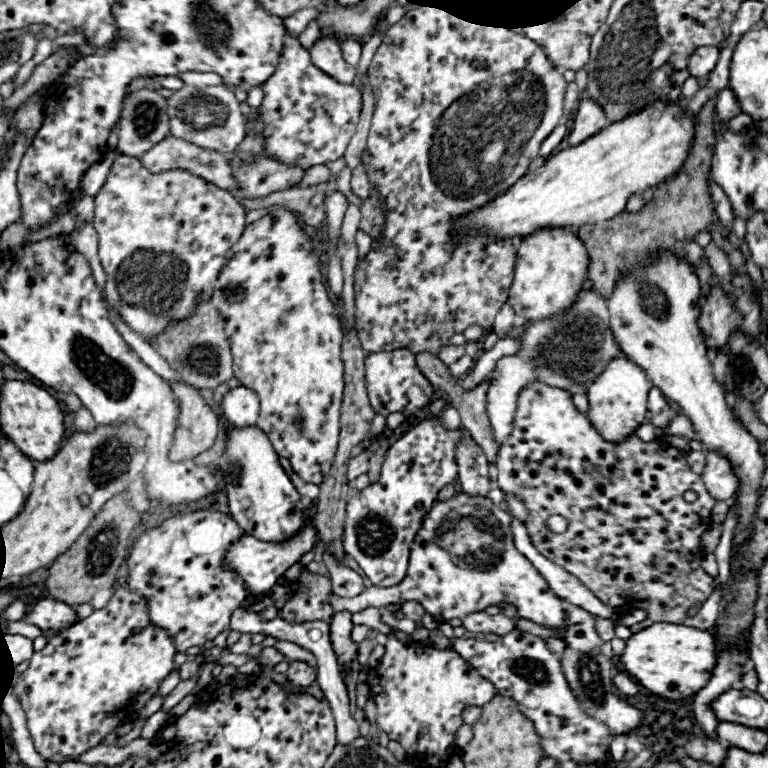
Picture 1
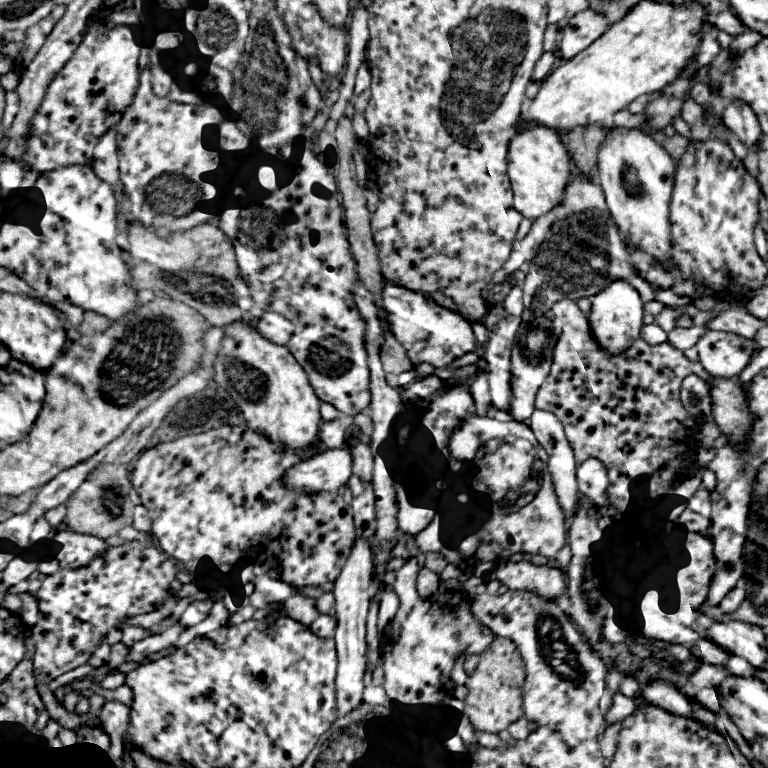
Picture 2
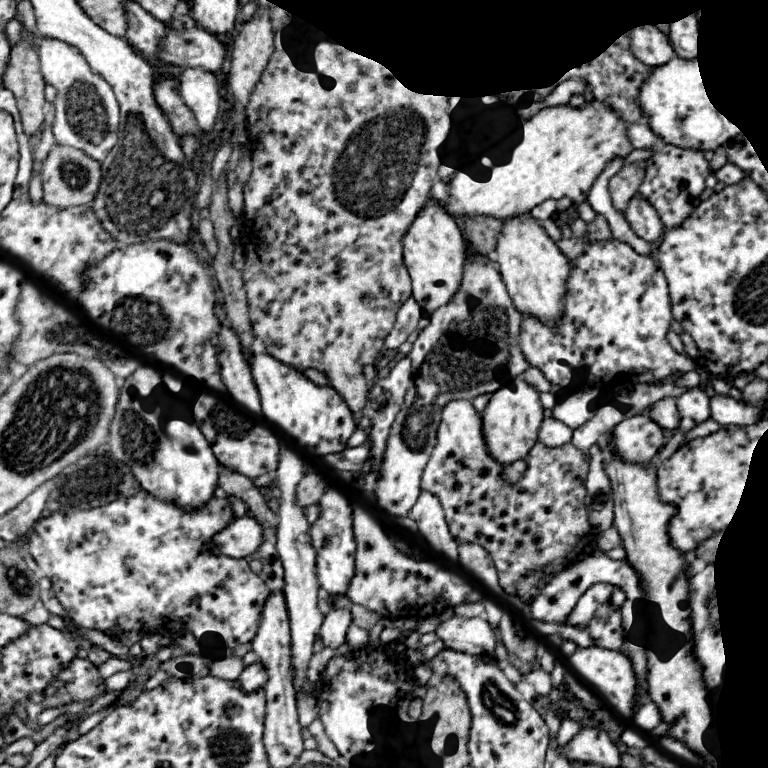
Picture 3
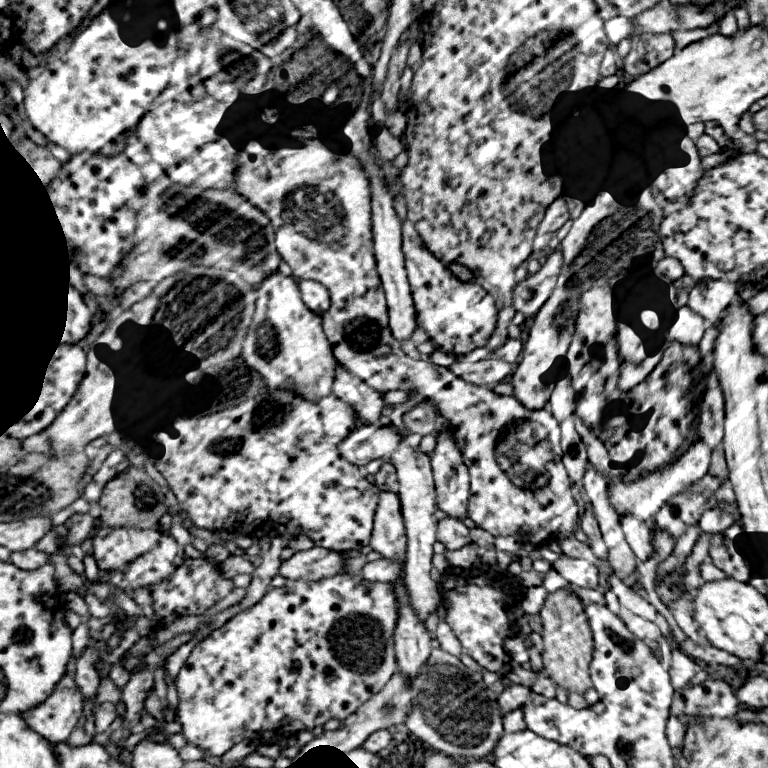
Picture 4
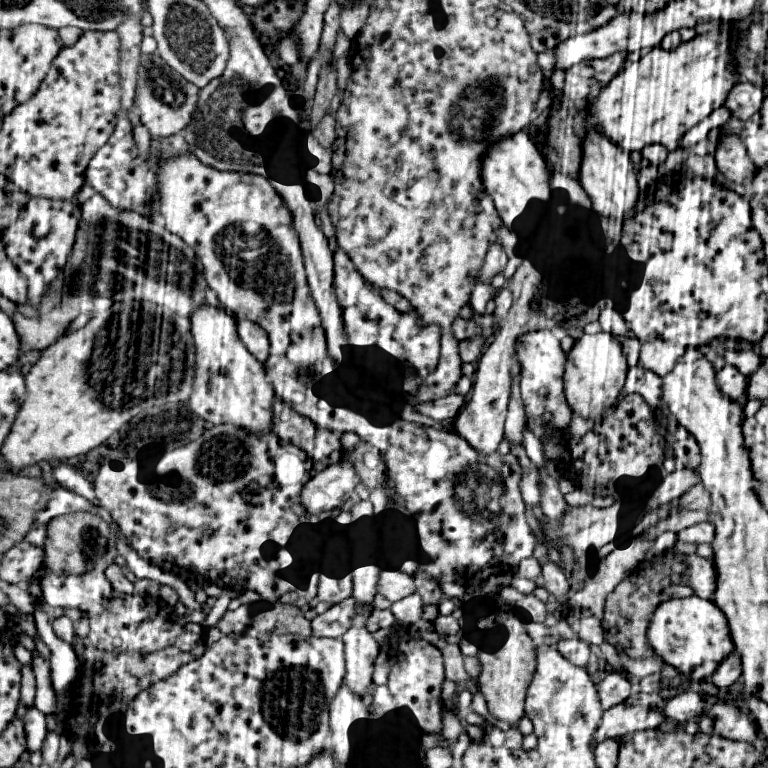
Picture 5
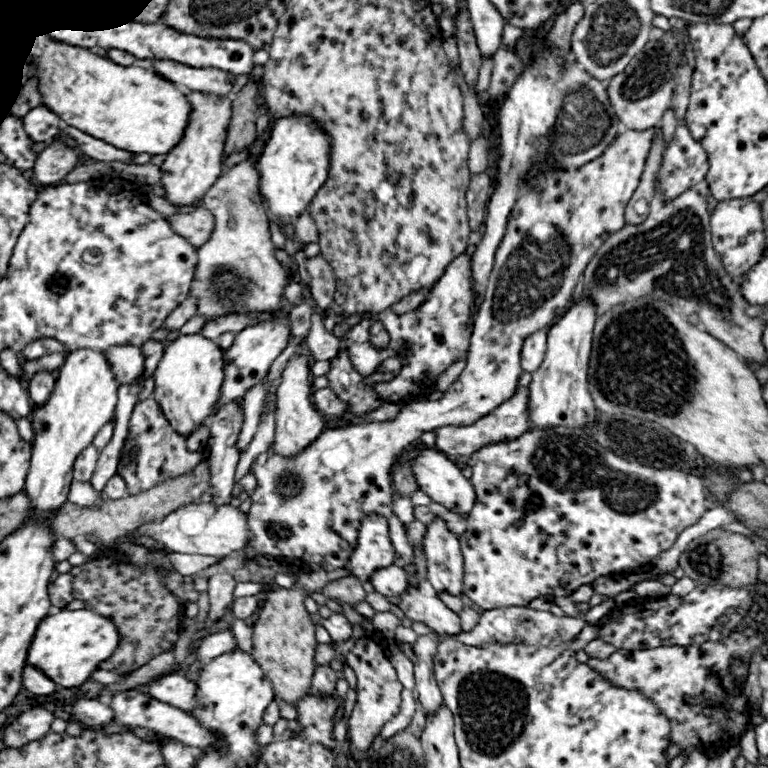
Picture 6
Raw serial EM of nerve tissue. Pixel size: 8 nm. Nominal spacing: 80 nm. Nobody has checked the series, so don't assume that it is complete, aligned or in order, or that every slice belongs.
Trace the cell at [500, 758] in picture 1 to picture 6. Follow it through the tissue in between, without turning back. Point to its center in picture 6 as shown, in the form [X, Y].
[286, 636]

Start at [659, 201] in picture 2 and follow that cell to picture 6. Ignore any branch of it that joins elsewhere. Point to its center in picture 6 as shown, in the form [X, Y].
[195, 162]

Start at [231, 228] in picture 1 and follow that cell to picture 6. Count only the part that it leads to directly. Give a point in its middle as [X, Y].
[684, 167]

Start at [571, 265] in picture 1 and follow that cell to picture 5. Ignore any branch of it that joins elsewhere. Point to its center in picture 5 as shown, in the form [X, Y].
[514, 174]

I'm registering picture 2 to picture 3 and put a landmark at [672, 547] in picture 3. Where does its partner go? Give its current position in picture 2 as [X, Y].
[765, 445]

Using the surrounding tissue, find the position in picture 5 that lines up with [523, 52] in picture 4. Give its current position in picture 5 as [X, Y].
[457, 93]

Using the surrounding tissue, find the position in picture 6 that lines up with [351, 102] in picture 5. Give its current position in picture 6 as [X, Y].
[444, 89]

